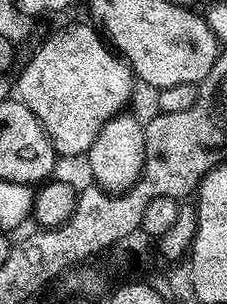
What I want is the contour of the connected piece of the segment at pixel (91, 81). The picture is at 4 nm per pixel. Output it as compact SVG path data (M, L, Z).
M75 23L49 36L20 73L19 83L17 79L18 98L43 122L60 156L86 156L99 130L131 99L130 66L107 43L103 44L104 36L91 27Z

